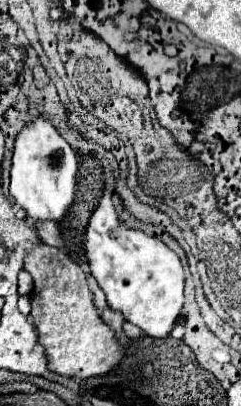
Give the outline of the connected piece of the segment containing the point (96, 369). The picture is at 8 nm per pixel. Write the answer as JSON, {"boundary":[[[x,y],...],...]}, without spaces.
{"boundary":[[[36,245],[24,257],[24,269],[34,279],[32,319],[38,333],[38,341],[48,355],[48,367],[66,377],[96,377],[110,373],[124,357],[124,349],[118,343],[114,329],[110,329],[94,307],[92,291],[88,289],[86,273],[64,251],[50,245]]]}

